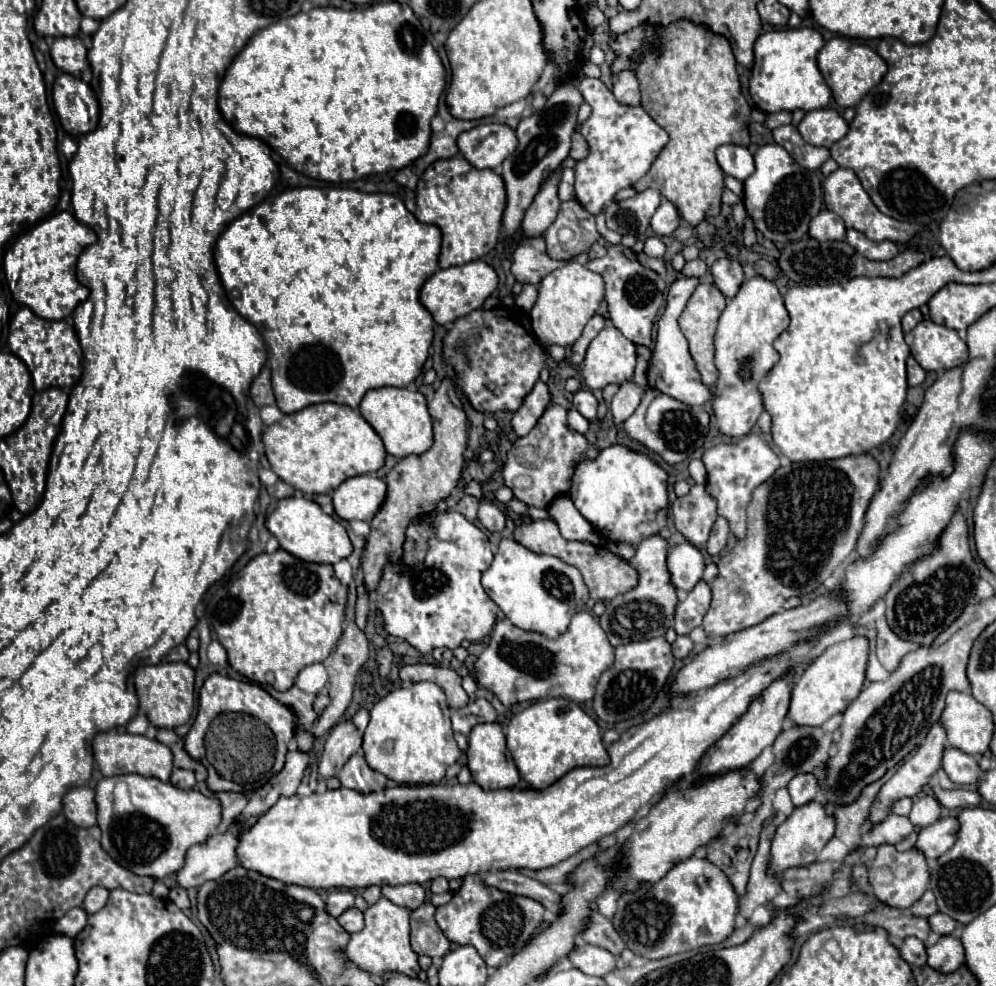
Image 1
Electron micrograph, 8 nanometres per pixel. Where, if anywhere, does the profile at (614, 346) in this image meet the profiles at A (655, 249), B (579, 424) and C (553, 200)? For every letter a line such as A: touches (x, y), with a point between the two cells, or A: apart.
A: apart
B: apart
C: apart

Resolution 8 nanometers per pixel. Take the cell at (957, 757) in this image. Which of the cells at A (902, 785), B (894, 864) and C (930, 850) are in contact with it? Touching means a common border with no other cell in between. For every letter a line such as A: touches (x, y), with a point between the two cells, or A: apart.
A: touches (942, 756)
B: apart
C: apart

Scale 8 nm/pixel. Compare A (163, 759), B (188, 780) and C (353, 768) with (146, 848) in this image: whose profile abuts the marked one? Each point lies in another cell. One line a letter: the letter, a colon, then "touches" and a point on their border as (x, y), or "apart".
A: touches (136, 773)
B: touches (179, 787)
C: apart

